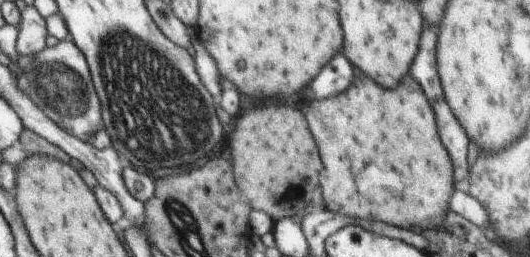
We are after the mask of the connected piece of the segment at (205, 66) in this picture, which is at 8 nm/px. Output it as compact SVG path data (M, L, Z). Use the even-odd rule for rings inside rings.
M191 27L188 28L188 33L192 38L192 46L195 48L195 64L196 71L201 79L201 82L205 84L205 88L213 94L213 98L219 98L221 96L222 78L218 71L216 62L211 58L211 55L205 50L205 47L197 38L197 30Z

